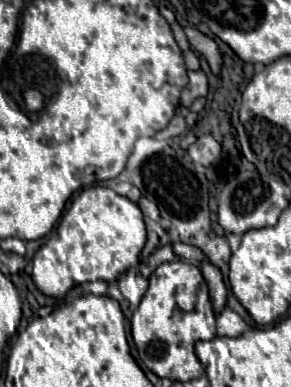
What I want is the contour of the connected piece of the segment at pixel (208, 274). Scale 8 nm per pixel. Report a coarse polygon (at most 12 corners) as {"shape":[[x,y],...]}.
{"shape":[[208,260],[200,264],[214,312],[226,304],[222,272]]}

